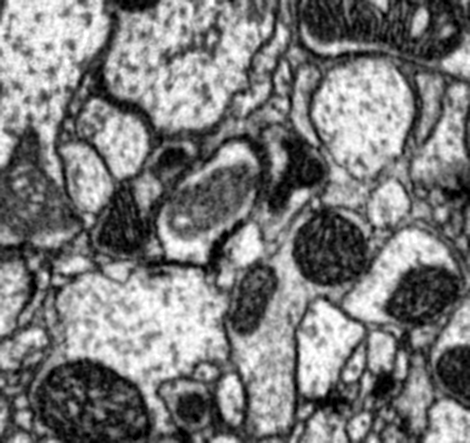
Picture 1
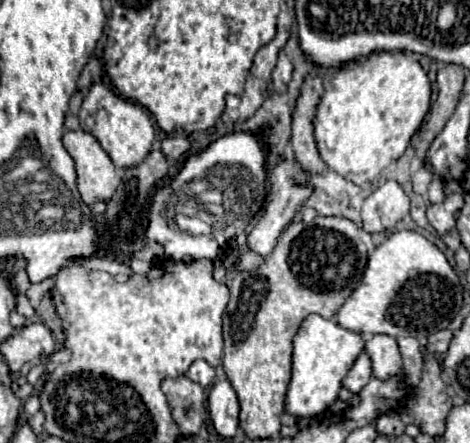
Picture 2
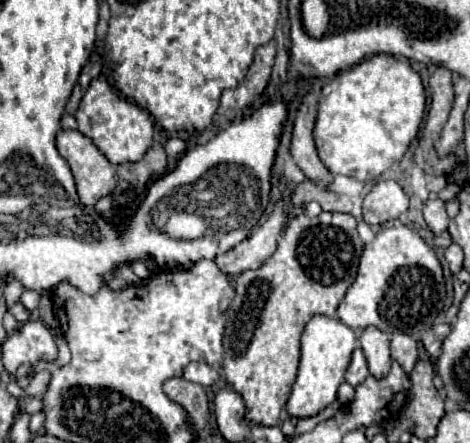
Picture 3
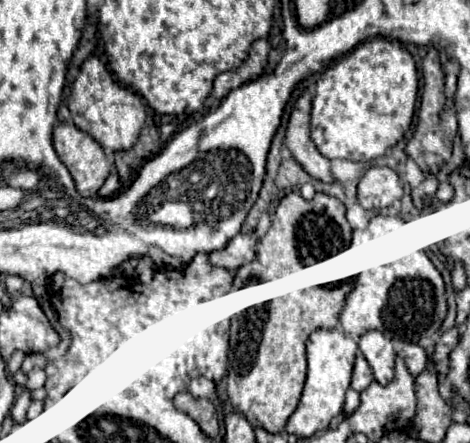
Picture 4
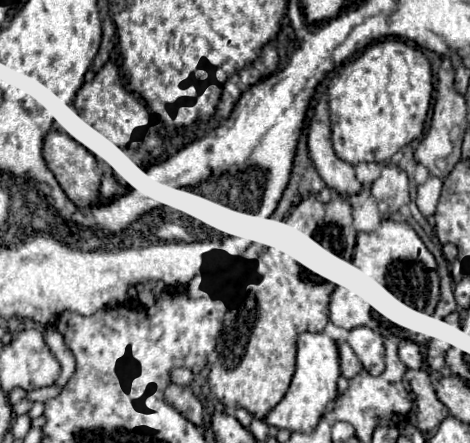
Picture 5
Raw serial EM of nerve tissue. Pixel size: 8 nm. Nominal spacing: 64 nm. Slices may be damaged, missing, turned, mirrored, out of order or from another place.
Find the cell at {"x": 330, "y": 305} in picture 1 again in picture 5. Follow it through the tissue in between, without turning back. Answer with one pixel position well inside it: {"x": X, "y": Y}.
{"x": 313, "y": 388}

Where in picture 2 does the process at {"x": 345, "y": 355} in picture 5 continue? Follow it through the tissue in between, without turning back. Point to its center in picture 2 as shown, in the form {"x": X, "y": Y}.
{"x": 358, "y": 378}

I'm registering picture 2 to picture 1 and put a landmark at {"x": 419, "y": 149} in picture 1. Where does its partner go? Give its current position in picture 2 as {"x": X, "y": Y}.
{"x": 422, "y": 146}

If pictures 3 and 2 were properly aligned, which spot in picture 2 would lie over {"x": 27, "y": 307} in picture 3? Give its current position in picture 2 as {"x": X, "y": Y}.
{"x": 29, "y": 305}

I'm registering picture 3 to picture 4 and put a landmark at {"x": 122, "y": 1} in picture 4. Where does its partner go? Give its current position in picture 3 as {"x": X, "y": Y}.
{"x": 131, "y": 19}

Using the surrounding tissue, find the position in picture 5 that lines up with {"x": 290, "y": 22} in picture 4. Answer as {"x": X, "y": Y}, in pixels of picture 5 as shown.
{"x": 300, "y": 19}

